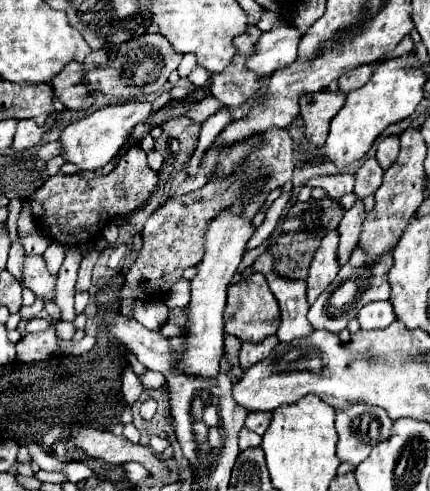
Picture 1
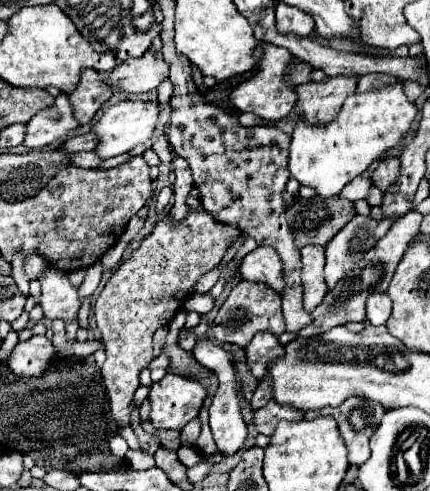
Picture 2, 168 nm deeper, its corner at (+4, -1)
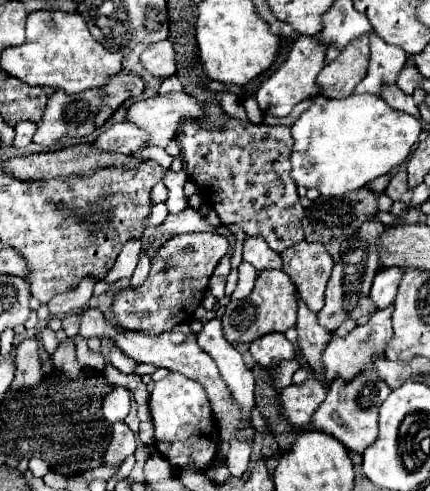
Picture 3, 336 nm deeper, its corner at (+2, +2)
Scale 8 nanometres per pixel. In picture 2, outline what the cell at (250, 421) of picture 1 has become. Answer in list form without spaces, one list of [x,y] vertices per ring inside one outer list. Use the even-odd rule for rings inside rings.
[[[268,403],[262,409],[254,411],[254,421],[252,425],[256,427],[256,431],[260,431],[262,435],[272,435],[272,431],[276,429],[276,423],[286,419],[286,421],[296,421],[302,419],[304,415],[300,415],[300,411],[288,411],[288,407],[276,407],[276,403]]]

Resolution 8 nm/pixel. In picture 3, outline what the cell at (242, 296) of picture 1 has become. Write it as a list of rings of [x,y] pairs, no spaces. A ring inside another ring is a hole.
[[[264,270],[258,274],[254,290],[246,300],[232,300],[226,306],[226,314],[222,316],[224,336],[232,344],[240,342],[254,342],[256,338],[270,334],[270,332],[286,332],[288,328],[296,326],[296,288],[292,280],[282,270]]]

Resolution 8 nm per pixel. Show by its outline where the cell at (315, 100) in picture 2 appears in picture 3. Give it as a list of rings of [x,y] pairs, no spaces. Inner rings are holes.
[[[362,36],[352,40],[336,60],[332,60],[318,76],[322,94],[326,98],[344,98],[354,92],[360,80],[366,76],[370,60],[370,40]]]

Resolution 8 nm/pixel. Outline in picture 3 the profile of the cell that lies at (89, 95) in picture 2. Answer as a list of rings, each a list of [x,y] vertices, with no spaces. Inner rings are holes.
[[[118,74],[108,80],[104,86],[106,90],[106,104],[102,106],[102,112],[96,116],[96,126],[104,126],[106,120],[112,118],[112,114],[130,98],[136,98],[144,92],[146,84],[142,76],[138,74]]]

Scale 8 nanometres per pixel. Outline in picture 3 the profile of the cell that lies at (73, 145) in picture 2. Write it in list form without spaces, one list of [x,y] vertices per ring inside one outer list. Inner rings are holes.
[[[122,122],[114,124],[110,130],[102,132],[98,136],[98,146],[108,152],[122,152],[122,154],[134,154],[148,144],[148,132],[138,128],[136,124]]]

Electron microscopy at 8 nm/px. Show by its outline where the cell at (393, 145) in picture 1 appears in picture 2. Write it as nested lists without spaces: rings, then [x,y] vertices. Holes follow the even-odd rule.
[[[386,157],[380,161],[380,165],[374,169],[372,173],[372,181],[380,191],[386,191],[388,185],[394,183],[394,179],[398,179],[398,171],[400,171],[400,161],[398,157]]]

